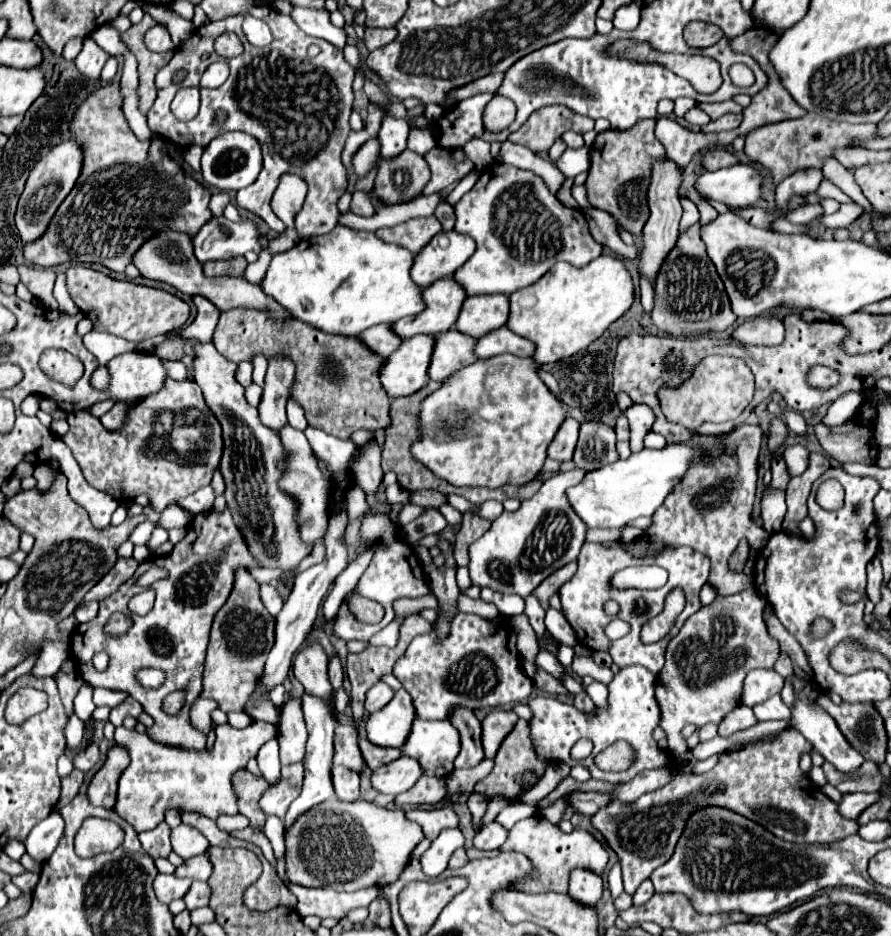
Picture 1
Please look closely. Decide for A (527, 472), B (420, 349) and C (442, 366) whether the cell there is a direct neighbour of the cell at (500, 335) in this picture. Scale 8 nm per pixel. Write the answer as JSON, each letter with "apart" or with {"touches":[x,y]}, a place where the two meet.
{"A":{"touches":[504,353]},"B":"apart","C":{"touches":[472,350]}}

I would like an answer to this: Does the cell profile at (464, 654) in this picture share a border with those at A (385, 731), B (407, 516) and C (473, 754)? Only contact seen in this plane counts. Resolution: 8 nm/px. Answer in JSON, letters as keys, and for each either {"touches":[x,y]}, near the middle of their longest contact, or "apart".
{"A":{"touches":[411,700]},"B":"apart","C":{"touches":[460,706]}}

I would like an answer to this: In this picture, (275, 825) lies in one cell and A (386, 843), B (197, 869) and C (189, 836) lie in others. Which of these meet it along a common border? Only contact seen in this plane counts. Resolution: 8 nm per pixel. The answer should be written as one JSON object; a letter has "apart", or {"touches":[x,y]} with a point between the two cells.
{"A":{"touches":[284,843]},"B":"apart","C":"apart"}

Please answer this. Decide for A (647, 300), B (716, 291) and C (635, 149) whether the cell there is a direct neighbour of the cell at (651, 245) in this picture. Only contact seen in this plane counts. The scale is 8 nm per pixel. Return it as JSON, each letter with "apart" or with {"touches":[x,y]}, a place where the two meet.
{"A":{"touches":[647,280]},"B":{"touches":[665,260]},"C":{"touches":[646,194]}}

